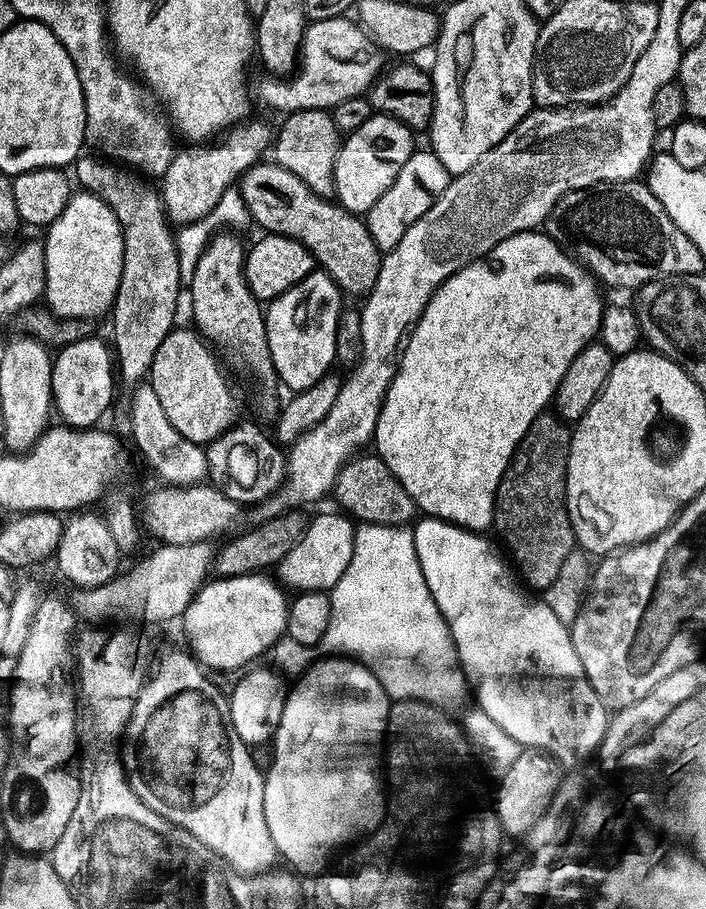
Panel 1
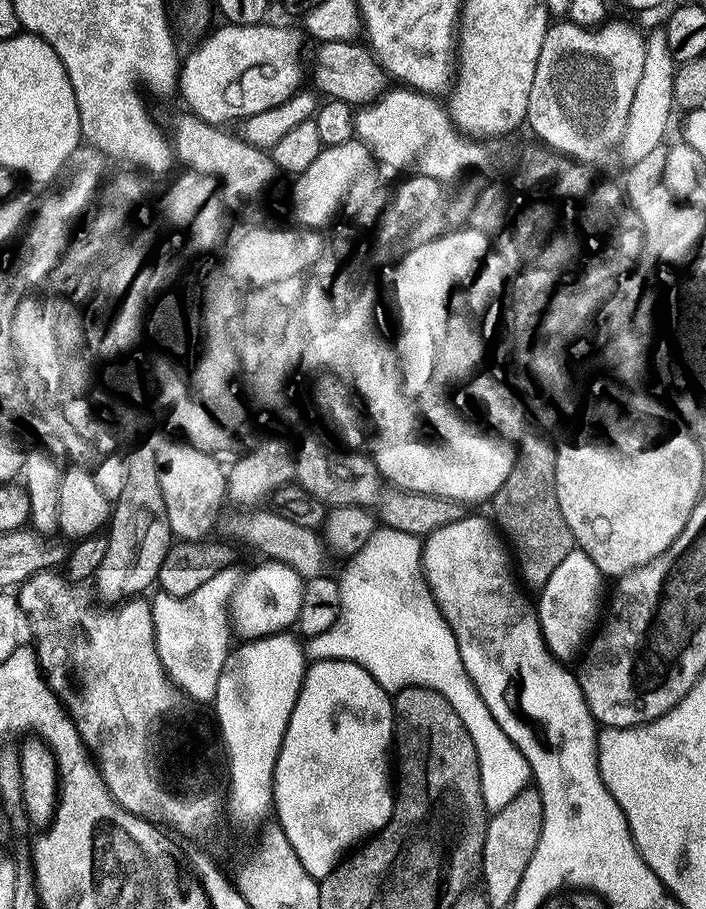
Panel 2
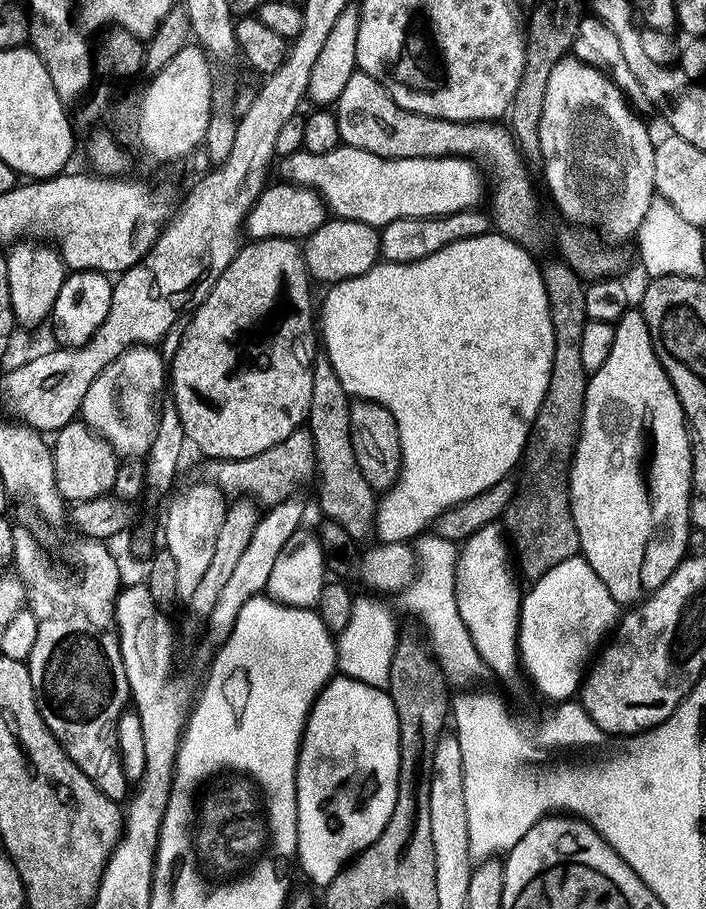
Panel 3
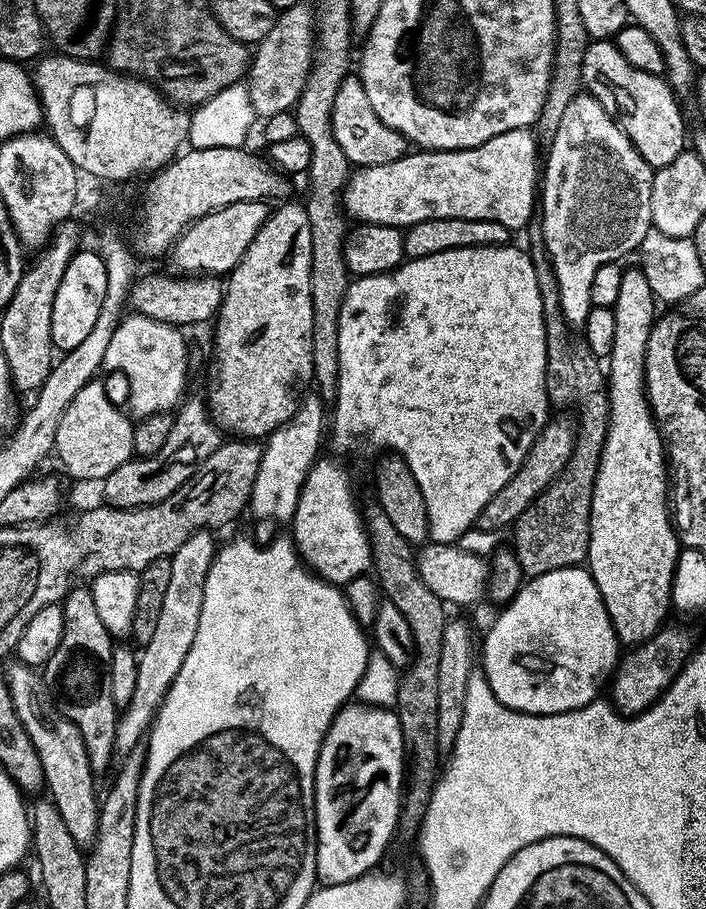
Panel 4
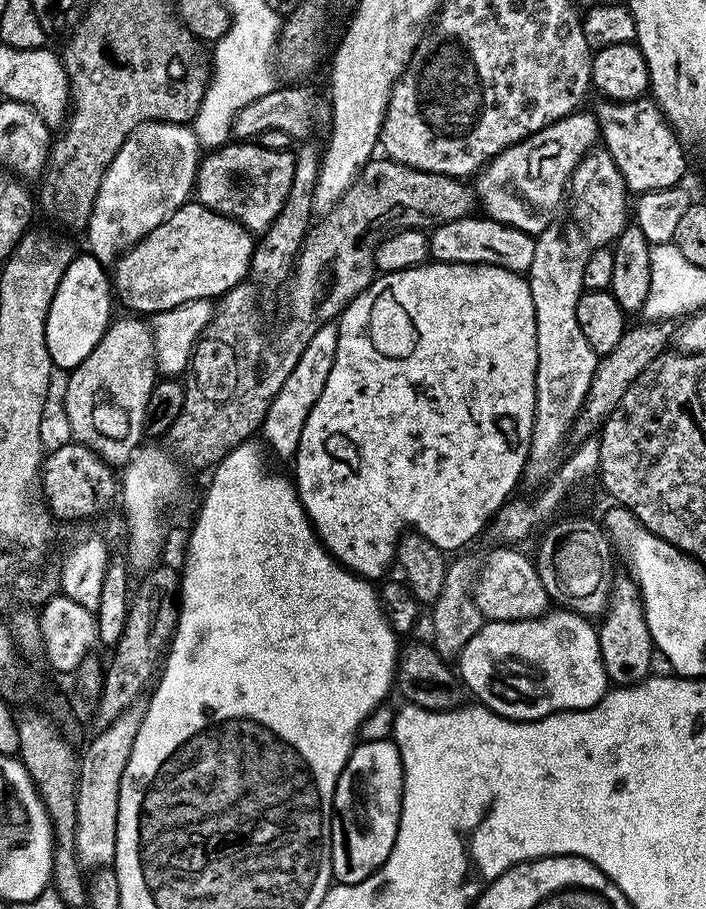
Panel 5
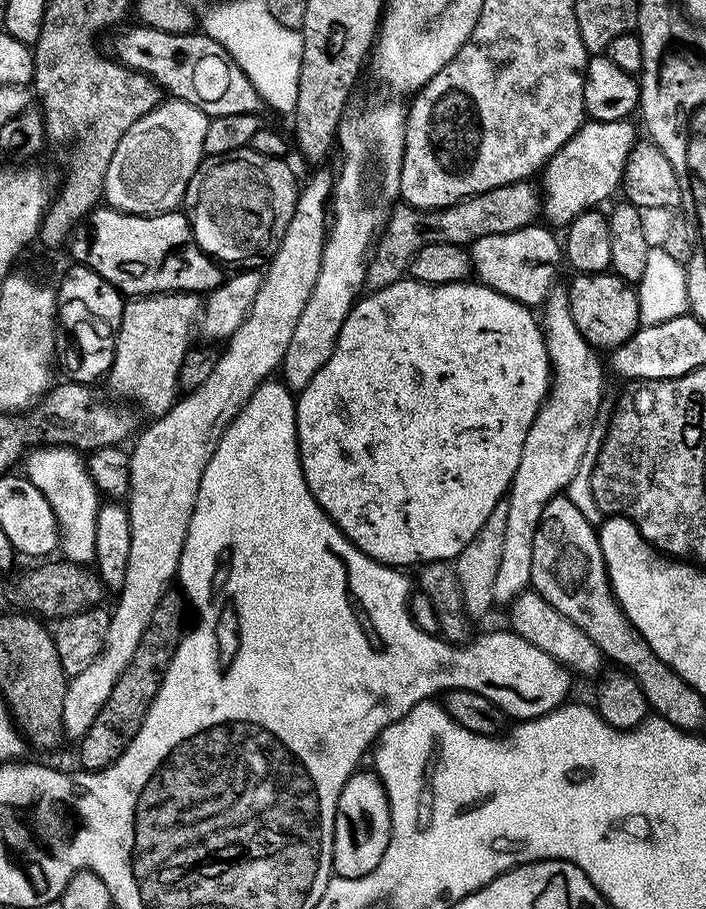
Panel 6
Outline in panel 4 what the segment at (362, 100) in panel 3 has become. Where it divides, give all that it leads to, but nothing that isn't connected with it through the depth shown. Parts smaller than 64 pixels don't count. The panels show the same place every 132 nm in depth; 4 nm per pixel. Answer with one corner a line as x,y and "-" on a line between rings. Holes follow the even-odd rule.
349,74
342,82
333,102
332,128
334,138
337,139
351,165
357,167
384,165
407,155
408,143
404,136
386,126
373,114
373,108
366,98
366,90
360,83
359,75

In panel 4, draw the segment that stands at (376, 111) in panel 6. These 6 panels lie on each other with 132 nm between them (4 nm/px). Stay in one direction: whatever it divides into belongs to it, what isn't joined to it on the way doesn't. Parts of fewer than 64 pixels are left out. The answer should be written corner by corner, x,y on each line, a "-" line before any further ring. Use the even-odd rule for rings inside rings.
305,395
301,399
296,413
282,426
275,428
263,441
264,453
258,466
258,474
254,478
250,513
256,520
255,539
267,542
273,539
276,524
287,525
295,514
299,495
302,494
303,484
310,474
312,465
321,455
320,439
326,436
326,416
324,420
325,401
319,395

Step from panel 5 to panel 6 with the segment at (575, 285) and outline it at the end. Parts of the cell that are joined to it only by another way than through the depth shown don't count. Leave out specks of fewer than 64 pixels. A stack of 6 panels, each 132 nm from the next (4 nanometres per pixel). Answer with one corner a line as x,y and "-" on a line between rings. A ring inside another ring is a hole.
560,286
553,288
542,305
542,311
544,345
547,346
553,378
549,393
527,431
518,468
506,494
505,541
494,582
494,598
500,606
511,605
531,585
534,534
537,533
538,522
550,498
563,493
575,478
584,452
591,447
591,426
604,394
604,370
594,358
591,345
582,338
582,334
578,334
574,318
570,318
567,291

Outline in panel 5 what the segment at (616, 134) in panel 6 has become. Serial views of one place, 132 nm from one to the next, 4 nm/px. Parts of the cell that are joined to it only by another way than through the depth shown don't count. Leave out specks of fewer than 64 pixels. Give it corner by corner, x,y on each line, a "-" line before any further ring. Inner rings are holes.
584,111
572,112
558,122
547,124
533,136
527,136
514,146
502,149
493,160
489,160
479,172
475,173
474,191
483,215
506,226
514,226
518,230
529,232
534,237
539,236
542,230
546,230
548,223
557,215
564,194
568,191
568,180
574,174
578,162
598,144
600,125
591,111

